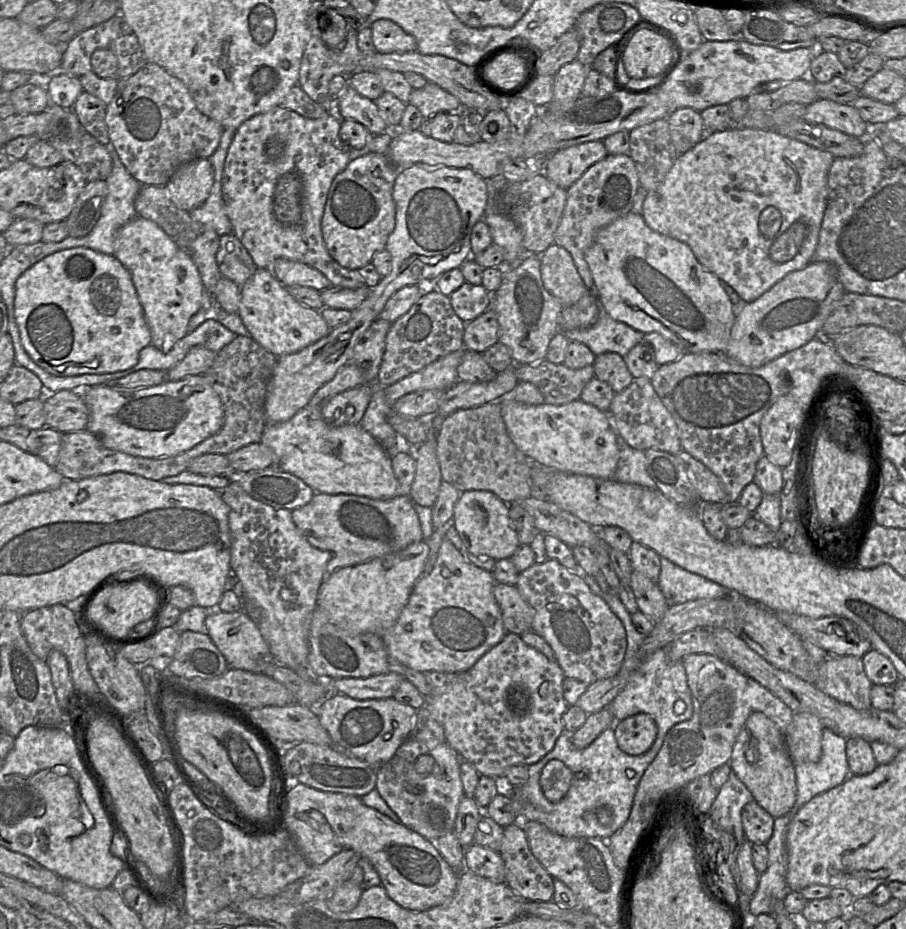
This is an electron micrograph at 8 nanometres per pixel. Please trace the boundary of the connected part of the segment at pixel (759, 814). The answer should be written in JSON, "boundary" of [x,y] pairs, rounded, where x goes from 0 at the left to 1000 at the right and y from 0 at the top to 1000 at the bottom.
{"boundary":[[[833,860],[818,873],[822,902],[830,909],[845,909],[853,897],[854,881]]]}

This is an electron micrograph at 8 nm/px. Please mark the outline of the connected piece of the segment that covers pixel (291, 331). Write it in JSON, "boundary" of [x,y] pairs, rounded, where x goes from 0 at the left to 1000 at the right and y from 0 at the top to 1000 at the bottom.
{"boundary":[[[284,288],[278,298],[265,309],[265,314],[266,324],[262,338],[273,353],[276,363],[305,384],[326,380],[359,363],[365,355],[354,336],[326,323],[298,290]]]}

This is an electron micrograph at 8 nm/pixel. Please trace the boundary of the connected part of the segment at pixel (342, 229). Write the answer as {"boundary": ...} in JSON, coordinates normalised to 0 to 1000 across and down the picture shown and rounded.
{"boundary":[[[406,165],[385,174],[368,194],[354,239],[355,253],[363,273],[380,288],[396,291],[411,281],[413,274],[426,268],[429,253],[437,241],[434,201],[440,181],[426,166]]]}

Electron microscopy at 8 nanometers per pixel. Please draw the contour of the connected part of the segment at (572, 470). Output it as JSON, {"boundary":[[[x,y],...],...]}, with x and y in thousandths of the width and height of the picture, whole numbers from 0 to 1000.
{"boundary":[[[557,427],[552,435],[562,470],[588,498],[623,509],[677,516],[683,482],[672,445],[640,429],[623,436],[582,436]]]}

